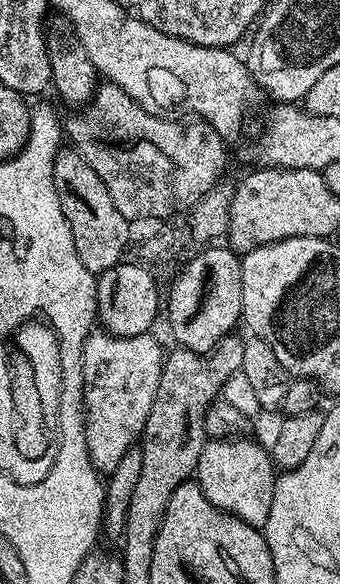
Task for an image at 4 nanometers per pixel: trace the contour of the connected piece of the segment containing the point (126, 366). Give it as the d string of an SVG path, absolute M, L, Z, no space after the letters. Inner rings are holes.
M95 330L83 347L83 429L91 461L100 473L110 474L117 462L125 458L127 451L136 447L149 418L149 410L153 410L153 398L157 398L157 382L161 382L161 370L165 359L165 348L153 337L151 334L114 336L111 332Z

